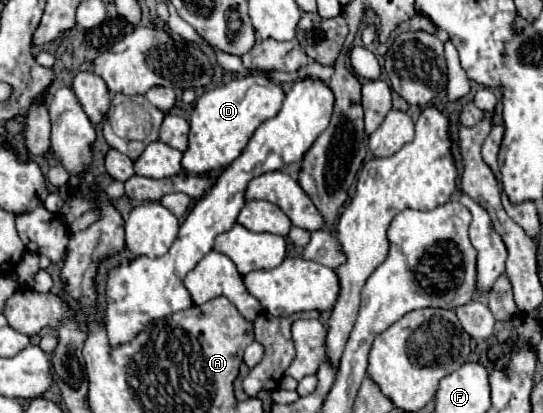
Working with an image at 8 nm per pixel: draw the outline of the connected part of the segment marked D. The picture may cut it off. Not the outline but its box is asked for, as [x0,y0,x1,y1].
[183,74,285,174]

